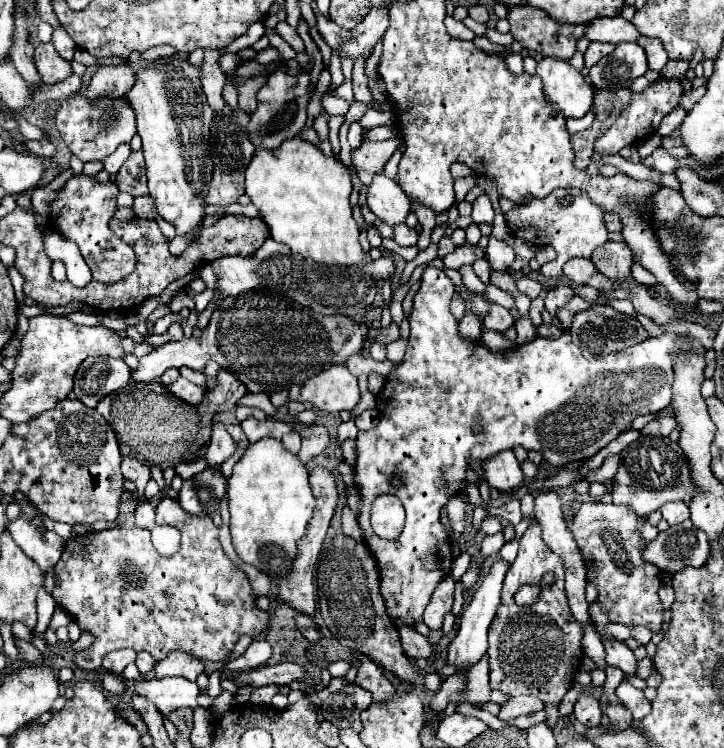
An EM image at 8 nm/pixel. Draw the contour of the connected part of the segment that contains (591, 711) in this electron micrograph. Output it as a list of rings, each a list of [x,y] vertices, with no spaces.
[[[588,693],[582,695],[574,705],[574,715],[580,723],[586,727],[596,727],[600,725],[602,719],[602,711],[600,711],[600,703],[594,697],[590,697]]]

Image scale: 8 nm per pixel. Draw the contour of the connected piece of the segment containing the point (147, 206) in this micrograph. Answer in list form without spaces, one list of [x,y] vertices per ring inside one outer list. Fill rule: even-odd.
[[[148,195],[146,197],[136,197],[132,209],[140,219],[158,219],[156,207],[152,205],[152,197],[148,197]]]

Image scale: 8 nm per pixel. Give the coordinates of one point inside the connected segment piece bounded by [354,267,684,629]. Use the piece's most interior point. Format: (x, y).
(456, 401)

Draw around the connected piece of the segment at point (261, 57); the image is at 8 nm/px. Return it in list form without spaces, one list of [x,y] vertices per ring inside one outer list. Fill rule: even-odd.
[[[266,47],[264,51],[256,53],[256,57],[254,57],[254,61],[262,63],[262,65],[268,65],[268,63],[272,63],[272,61],[276,61],[276,59],[282,59],[282,57],[280,57],[280,53],[278,53],[274,47]]]

